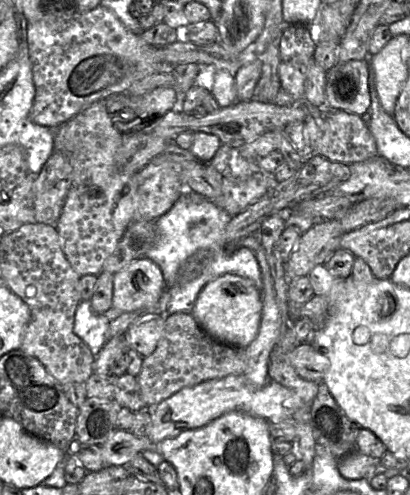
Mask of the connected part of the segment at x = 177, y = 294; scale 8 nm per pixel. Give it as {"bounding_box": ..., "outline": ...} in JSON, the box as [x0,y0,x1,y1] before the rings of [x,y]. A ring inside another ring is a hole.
{"bounding_box":[145,192,263,315],"outline":[[[188,192],[182,195],[167,213],[155,221],[158,232],[157,242],[145,257],[154,261],[161,269],[165,288],[171,286],[168,290],[164,290],[160,298],[158,313],[171,315],[179,312],[192,312],[202,289],[210,281],[225,274],[250,279],[261,292],[261,298],[263,297],[261,268],[255,253],[243,245],[234,254],[225,252],[224,234],[231,218],[232,216],[214,202]],[[199,251],[207,251],[209,254],[198,254],[193,265],[183,269],[187,260]]]}

